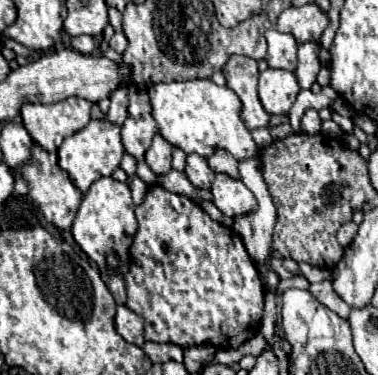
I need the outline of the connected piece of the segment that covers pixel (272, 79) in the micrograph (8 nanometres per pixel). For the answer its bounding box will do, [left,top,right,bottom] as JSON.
[258,67,300,115]

